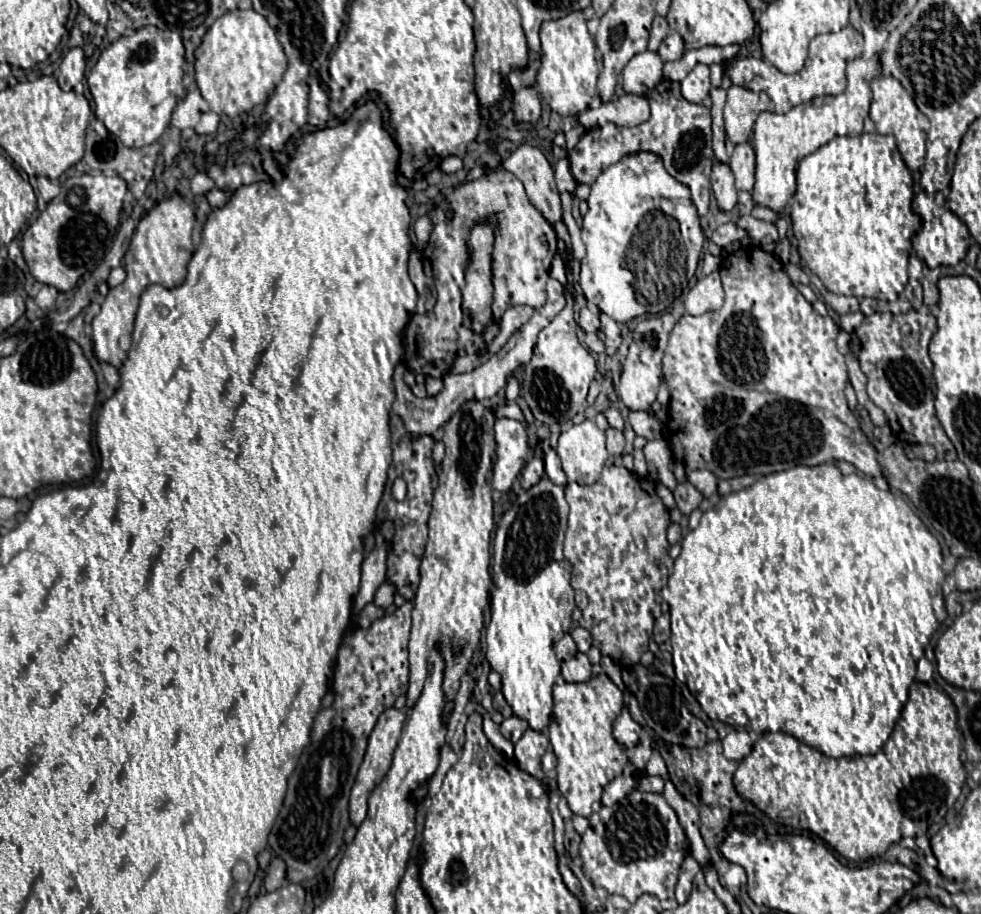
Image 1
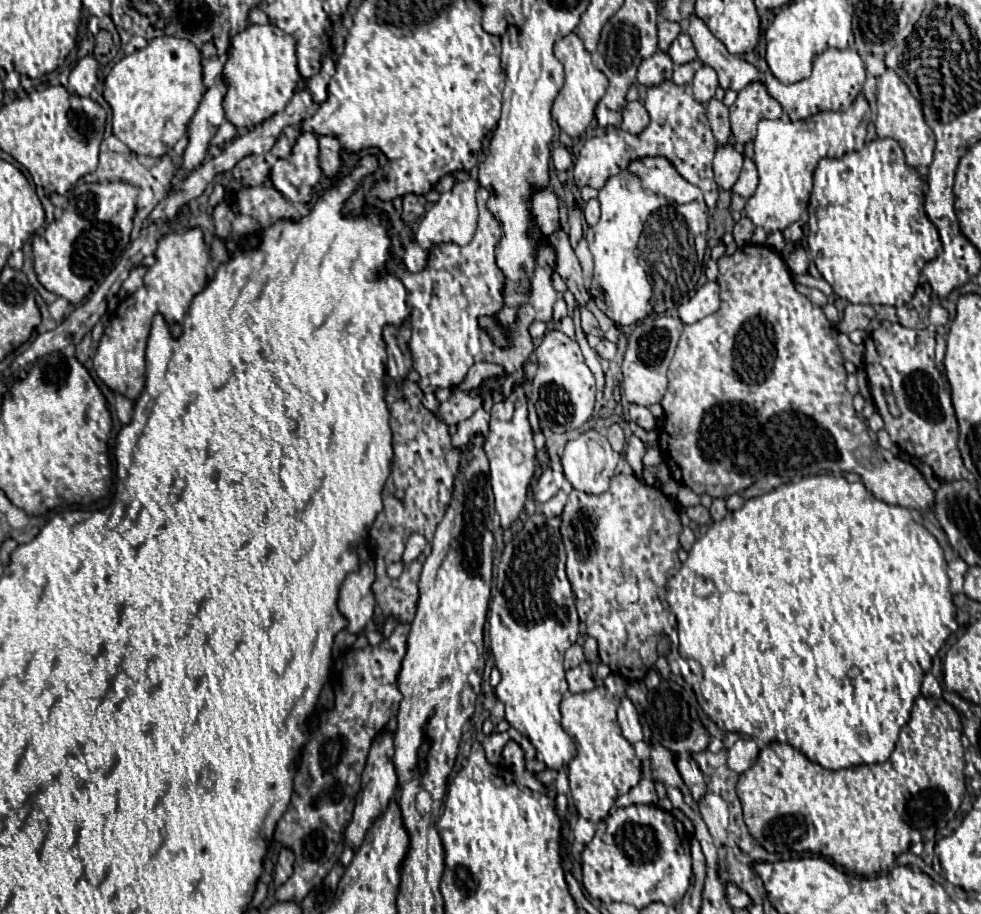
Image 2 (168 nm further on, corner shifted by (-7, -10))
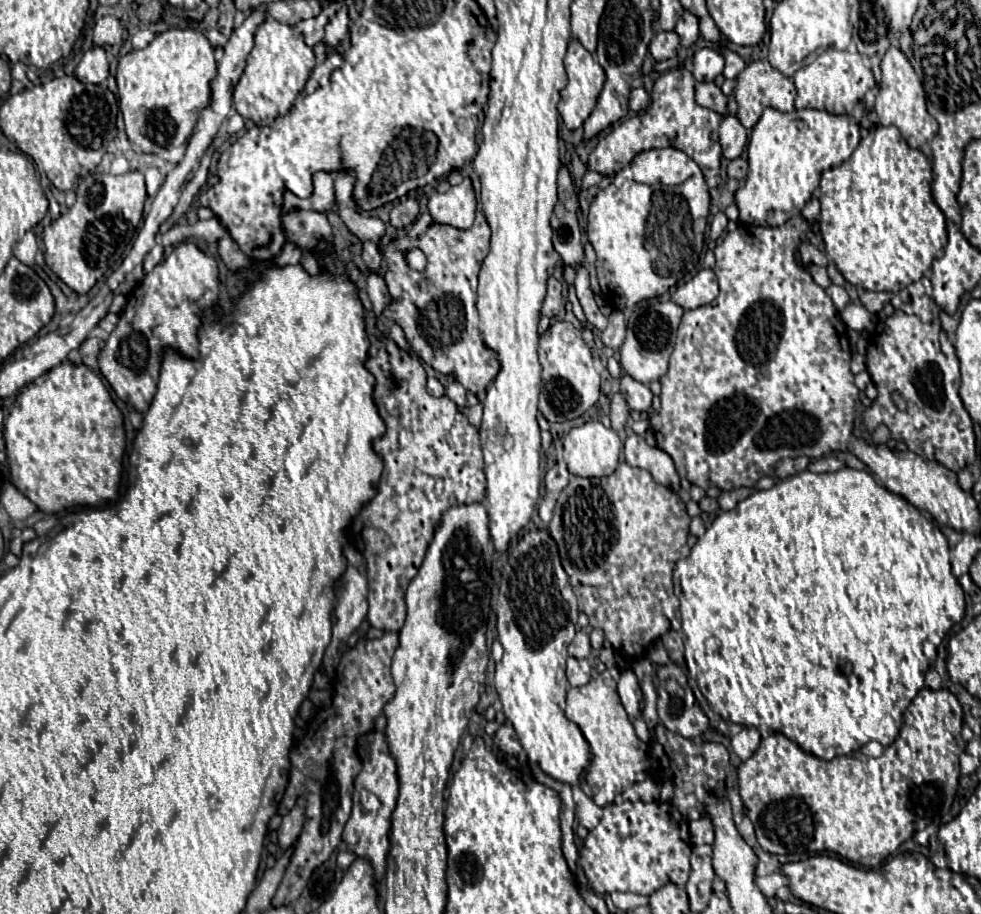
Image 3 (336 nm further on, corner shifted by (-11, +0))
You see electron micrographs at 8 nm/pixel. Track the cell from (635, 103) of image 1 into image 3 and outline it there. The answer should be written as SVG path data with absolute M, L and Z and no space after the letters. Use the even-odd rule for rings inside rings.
M633 88L631 96L629 96L629 108L633 112L641 112L649 106L649 94L645 92L645 88Z

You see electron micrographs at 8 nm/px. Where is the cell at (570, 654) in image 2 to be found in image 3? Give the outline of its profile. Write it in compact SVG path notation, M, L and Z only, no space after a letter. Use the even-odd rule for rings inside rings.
M579 630L573 638L573 642L569 644L569 654L575 658L587 658L591 652L591 644L589 644L589 634L585 630Z

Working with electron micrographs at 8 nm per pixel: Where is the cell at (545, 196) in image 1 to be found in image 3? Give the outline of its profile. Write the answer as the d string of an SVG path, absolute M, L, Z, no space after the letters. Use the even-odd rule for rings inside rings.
M465 178L459 186L451 186L445 194L435 194L429 200L433 222L449 224L453 228L469 228L475 218L475 192L471 180Z

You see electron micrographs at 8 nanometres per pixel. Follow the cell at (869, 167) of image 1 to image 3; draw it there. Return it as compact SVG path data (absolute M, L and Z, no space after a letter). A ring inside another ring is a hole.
M877 126L861 138L851 158L821 176L821 234L825 252L833 258L845 280L863 290L885 290L897 294L931 268L931 262L947 244L945 216L931 196L933 170L921 150L911 150L895 126Z

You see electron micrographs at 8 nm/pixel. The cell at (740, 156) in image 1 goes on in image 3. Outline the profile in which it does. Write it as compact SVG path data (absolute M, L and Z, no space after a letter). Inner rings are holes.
M745 158L729 160L729 164L727 164L727 176L729 176L729 178L743 180L745 174L747 174L747 160L745 160Z

